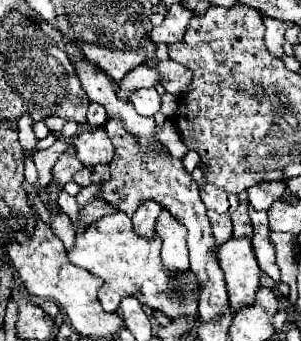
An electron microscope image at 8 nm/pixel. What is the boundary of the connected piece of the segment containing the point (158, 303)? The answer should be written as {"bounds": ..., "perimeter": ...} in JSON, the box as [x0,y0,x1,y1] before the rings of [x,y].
{"bounds":[67,212,199,318],"perimeter":[[[123,212],[103,216],[101,220],[85,226],[75,234],[75,246],[67,250],[71,264],[89,270],[103,280],[99,288],[99,302],[105,312],[115,312],[125,296],[135,296],[153,310],[165,312],[169,318],[197,314],[199,286],[193,272],[183,276],[167,276],[161,266],[161,240],[159,236],[143,240],[135,234],[131,218]]]}

